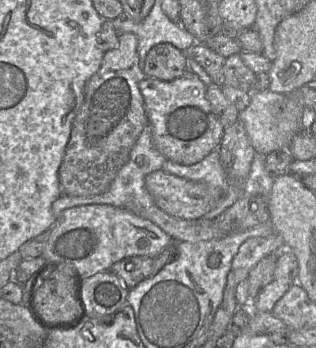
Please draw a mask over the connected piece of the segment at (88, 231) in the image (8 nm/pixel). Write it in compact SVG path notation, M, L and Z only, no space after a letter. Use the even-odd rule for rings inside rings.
M79 205L64 210L57 218L42 257L48 262L73 265L83 278L88 278L109 271L113 264L128 257L155 258L173 241L159 226L125 208Z

